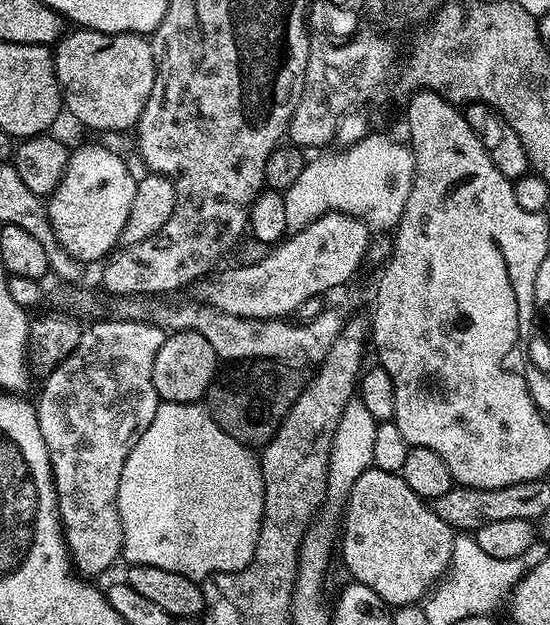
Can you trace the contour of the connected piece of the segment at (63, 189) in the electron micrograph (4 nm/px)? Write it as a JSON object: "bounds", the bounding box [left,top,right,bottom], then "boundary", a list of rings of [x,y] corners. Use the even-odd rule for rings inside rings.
{"bounds":[46,146,137,263],"boundary":[[[80,146],[69,153],[68,168],[56,191],[47,199],[46,205],[58,240],[77,262],[99,263],[117,249],[120,233],[122,228],[126,228],[126,220],[130,216],[130,204],[134,200],[137,181],[137,175],[134,176],[128,171],[127,164],[102,146]]]}

